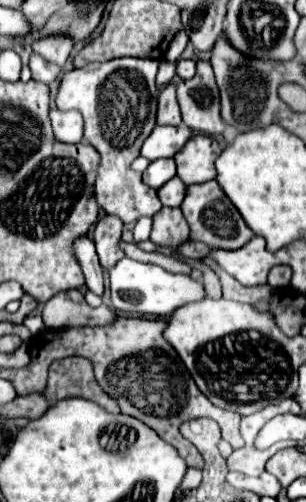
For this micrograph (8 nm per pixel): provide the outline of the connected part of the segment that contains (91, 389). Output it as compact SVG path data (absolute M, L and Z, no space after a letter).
M66 357L54 361L50 367L50 381L44 395L50 401L58 401L64 397L82 397L98 403L110 413L120 413L118 403L110 395L106 395L96 383L92 363L84 357Z

